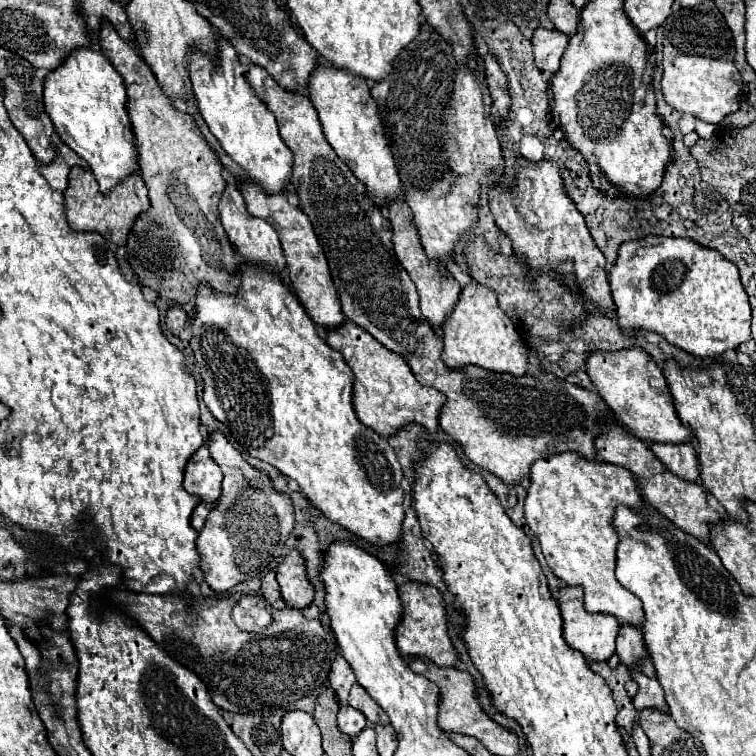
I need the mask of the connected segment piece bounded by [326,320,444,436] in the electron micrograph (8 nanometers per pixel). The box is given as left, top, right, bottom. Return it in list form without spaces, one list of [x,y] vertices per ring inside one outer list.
[[[350,320],[340,324],[340,328],[328,328],[326,342],[344,356],[346,364],[352,370],[352,402],[356,416],[362,424],[366,424],[382,436],[392,436],[408,422],[418,422],[426,430],[436,432],[438,414],[444,404],[444,394],[436,388],[428,388],[416,382],[410,366],[404,362],[402,356],[396,356],[394,352],[384,348],[374,336],[368,336],[368,332],[364,332]]]

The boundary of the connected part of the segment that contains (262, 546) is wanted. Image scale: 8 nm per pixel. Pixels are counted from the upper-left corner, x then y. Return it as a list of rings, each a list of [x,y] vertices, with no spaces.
[[[220,430],[210,432],[208,450],[214,462],[222,468],[224,480],[222,494],[216,500],[206,526],[198,532],[196,548],[208,586],[214,592],[226,592],[238,582],[258,576],[262,564],[270,564],[282,554],[294,528],[294,506],[290,496],[278,492],[266,472],[250,466]]]

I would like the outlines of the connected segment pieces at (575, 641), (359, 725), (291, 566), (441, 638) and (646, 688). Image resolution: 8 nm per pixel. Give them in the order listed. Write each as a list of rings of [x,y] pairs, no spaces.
[[[564,586],[558,596],[560,612],[562,612],[562,634],[568,646],[582,652],[586,660],[608,660],[616,650],[616,634],[620,630],[620,622],[610,614],[590,614],[584,610],[584,592],[580,586]]]
[[[350,706],[340,708],[340,712],[338,712],[338,728],[340,728],[340,732],[354,738],[366,726],[368,726],[368,722],[364,720],[364,716],[360,716],[360,712],[356,712],[356,708],[350,708]]]
[[[290,550],[288,556],[280,562],[276,570],[276,578],[280,584],[280,594],[290,608],[304,610],[314,600],[314,588],[306,578],[304,558],[298,550]]]
[[[410,580],[398,586],[398,594],[404,606],[402,618],[394,630],[394,642],[400,654],[402,656],[426,656],[438,666],[454,666],[458,656],[446,632],[446,612],[444,612],[444,602],[442,602],[440,592],[434,586]]]
[[[630,672],[630,678],[638,682],[638,694],[632,698],[632,704],[638,712],[648,706],[654,706],[654,708],[666,706],[666,700],[662,696],[664,692],[654,678],[646,678],[642,672]]]

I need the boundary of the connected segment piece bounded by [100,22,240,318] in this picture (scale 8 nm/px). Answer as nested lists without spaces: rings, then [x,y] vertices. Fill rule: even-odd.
[[[102,22],[100,44],[102,54],[124,78],[138,168],[150,198],[150,208],[134,220],[128,234],[128,264],[140,286],[154,290],[164,302],[180,304],[186,314],[194,318],[196,302],[192,302],[192,298],[196,298],[200,284],[208,284],[214,292],[222,294],[236,294],[240,290],[240,258],[230,246],[218,212],[218,202],[226,188],[222,164],[200,134],[192,116],[172,106],[170,98],[160,90],[150,66],[108,22]]]

